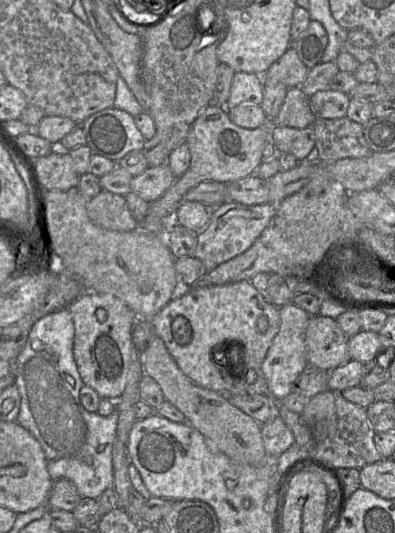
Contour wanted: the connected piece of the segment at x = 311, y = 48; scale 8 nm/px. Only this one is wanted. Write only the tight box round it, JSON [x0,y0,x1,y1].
[292,20,328,69]

